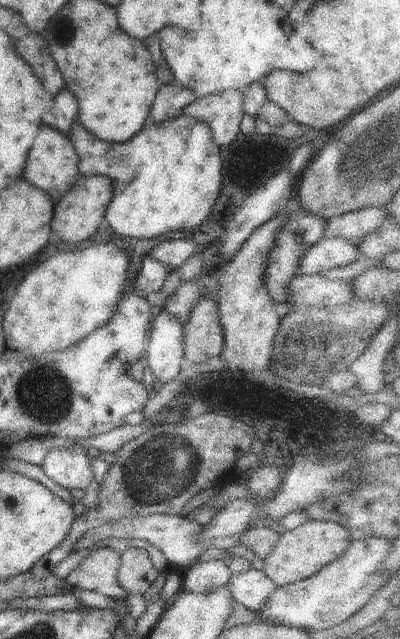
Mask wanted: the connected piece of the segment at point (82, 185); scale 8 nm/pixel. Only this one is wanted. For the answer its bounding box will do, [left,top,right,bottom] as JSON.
[50,174,114,244]

